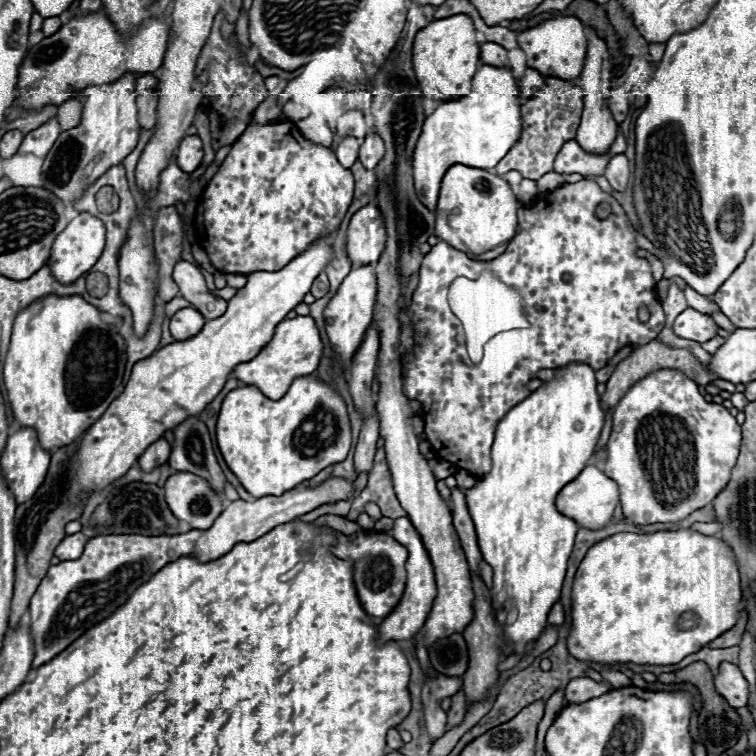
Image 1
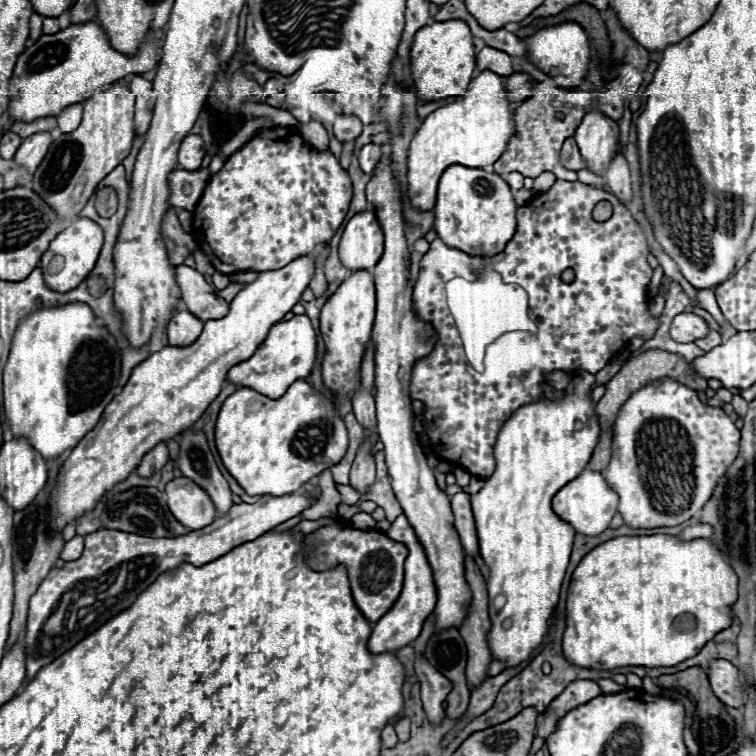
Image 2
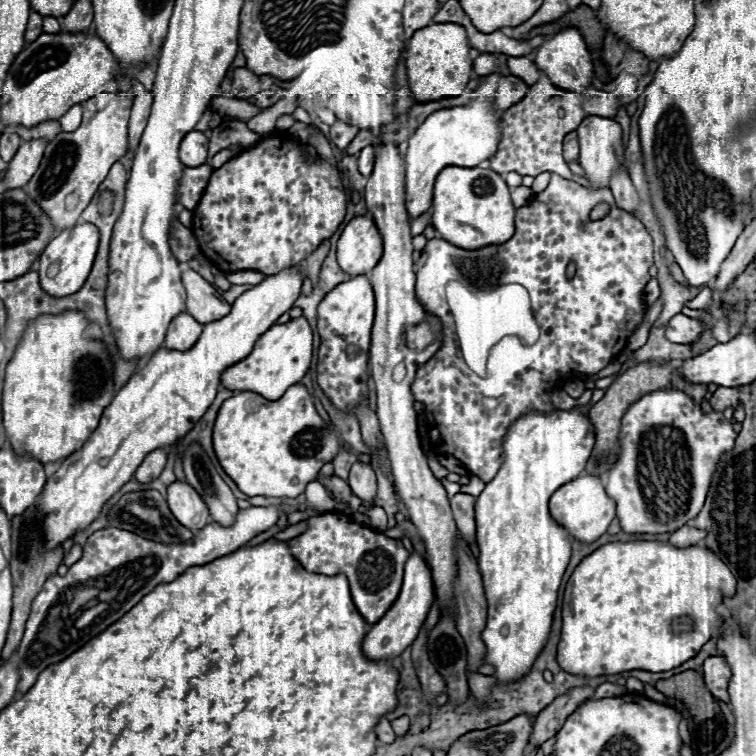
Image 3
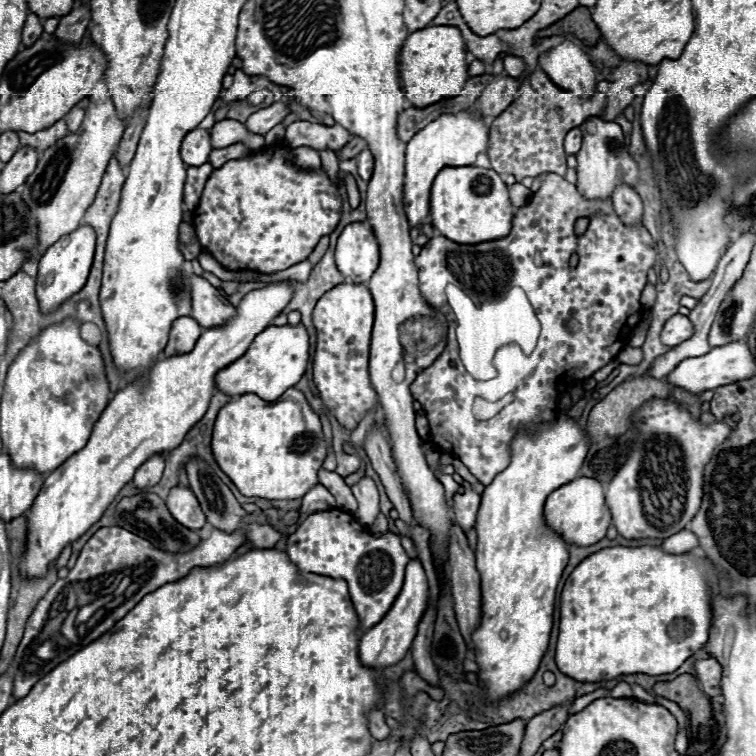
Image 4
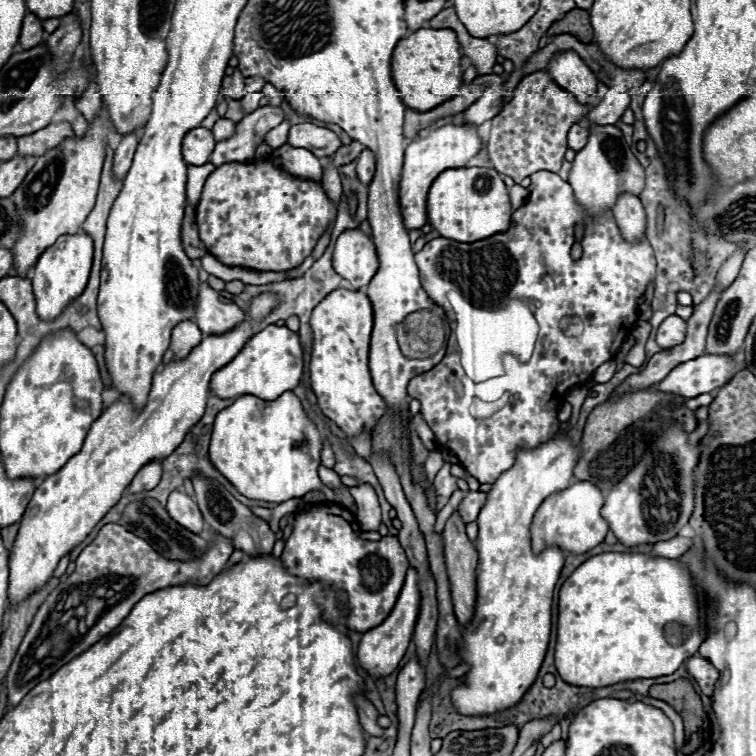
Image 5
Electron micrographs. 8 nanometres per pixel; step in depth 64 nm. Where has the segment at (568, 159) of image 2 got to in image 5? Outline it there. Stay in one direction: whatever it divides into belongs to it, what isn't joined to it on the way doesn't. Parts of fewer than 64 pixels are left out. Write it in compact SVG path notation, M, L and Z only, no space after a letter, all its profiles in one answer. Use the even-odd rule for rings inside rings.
M574 124L570 128L570 132L568 132L568 148L578 152L584 146L586 140L588 140L588 128L580 126L580 124Z

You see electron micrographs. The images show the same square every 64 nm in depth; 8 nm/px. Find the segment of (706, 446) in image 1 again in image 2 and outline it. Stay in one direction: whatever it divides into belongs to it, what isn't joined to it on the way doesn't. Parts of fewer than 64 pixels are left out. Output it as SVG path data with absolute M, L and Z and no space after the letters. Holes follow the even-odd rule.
M666 376L636 390L618 410L612 436L612 458L602 472L620 496L618 510L624 516L624 524L630 528L660 528L676 526L692 518L710 500L720 478L726 476L726 470L738 454L738 442L740 430L730 416L722 408L704 404L690 386Z

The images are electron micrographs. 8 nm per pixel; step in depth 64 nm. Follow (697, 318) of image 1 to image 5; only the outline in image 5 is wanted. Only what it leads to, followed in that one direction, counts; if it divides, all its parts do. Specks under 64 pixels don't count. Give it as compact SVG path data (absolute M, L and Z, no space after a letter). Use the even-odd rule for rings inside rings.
M668 316L660 324L660 330L656 334L656 342L664 348L674 348L682 344L684 338L686 338L686 320L682 320L680 316Z

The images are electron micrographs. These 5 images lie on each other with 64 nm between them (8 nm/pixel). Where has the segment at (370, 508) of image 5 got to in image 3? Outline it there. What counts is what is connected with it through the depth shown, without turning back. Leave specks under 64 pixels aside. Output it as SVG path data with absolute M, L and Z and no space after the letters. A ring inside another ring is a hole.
M356 462L350 470L350 478L348 478L348 484L350 484L351 491L364 502L374 502L374 496L376 496L376 476L374 476L374 470L370 464L364 464L364 462Z

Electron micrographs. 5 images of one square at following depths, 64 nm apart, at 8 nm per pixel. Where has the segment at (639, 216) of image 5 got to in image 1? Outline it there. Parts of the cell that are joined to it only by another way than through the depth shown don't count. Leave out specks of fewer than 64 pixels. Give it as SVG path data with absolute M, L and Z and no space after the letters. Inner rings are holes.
M616 154L610 158L608 168L606 168L606 180L612 184L614 190L622 192L628 188L628 180L630 180L630 166L628 166L628 158L624 154Z

